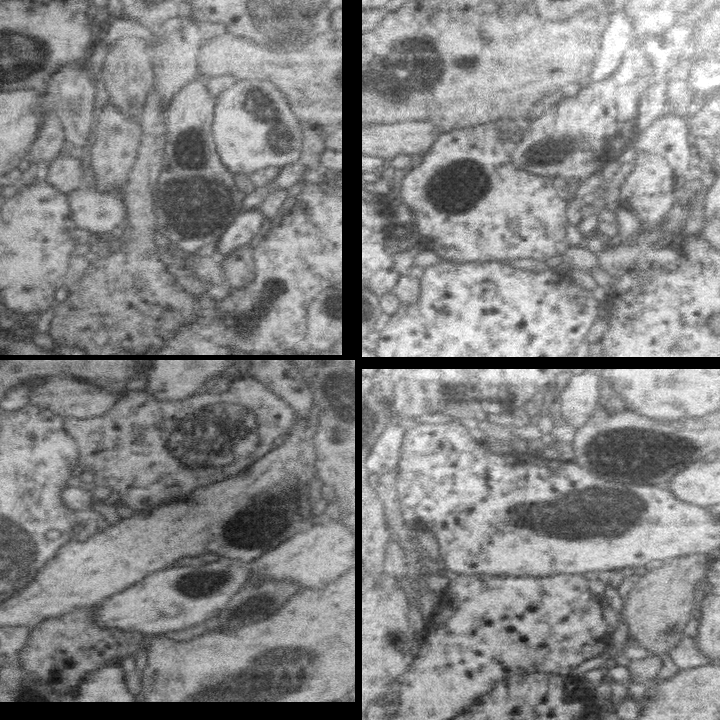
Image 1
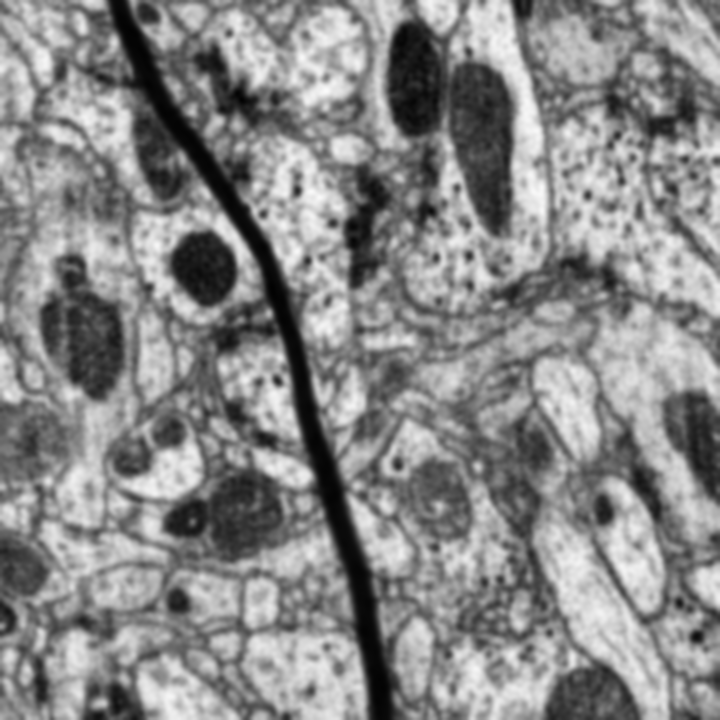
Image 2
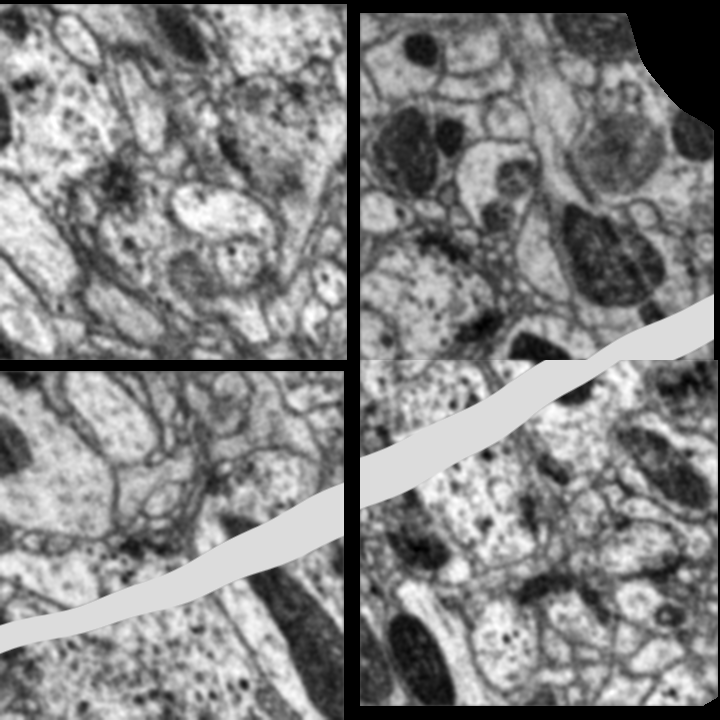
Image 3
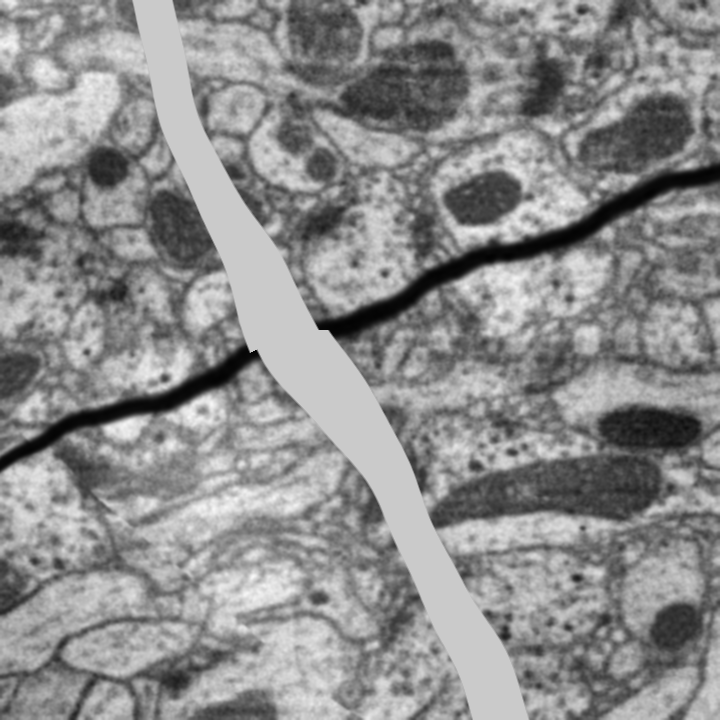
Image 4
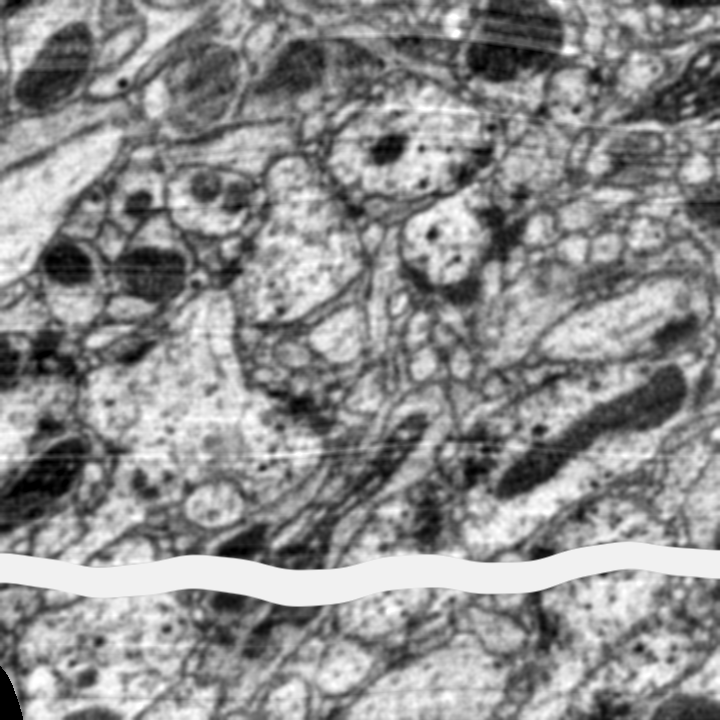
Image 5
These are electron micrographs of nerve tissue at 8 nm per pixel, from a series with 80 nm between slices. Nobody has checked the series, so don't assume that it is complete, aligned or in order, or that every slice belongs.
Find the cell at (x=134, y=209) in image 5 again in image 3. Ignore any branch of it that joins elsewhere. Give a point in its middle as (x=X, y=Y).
(x=506, y=120)

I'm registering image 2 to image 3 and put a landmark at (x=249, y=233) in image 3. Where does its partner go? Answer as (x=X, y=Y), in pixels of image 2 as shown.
(x=365, y=517)

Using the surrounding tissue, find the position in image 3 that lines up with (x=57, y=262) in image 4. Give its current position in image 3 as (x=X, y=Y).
(x=299, y=36)

